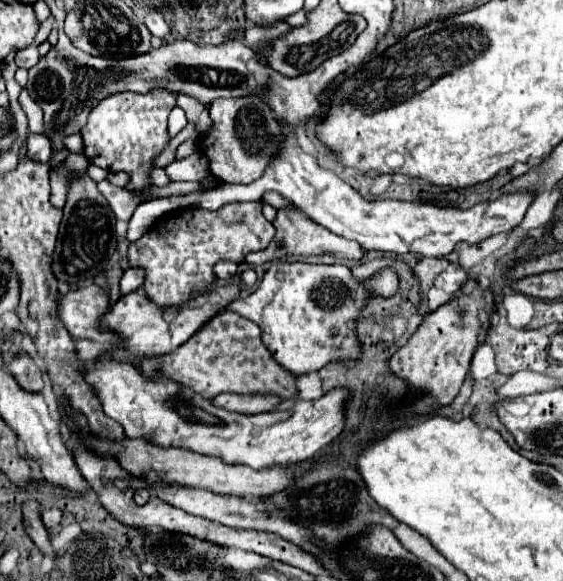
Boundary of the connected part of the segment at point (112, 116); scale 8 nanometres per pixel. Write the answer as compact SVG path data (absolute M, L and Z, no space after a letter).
M151 89L145 95L137 93L113 93L99 101L91 113L89 121L81 129L85 155L93 165L99 165L109 171L125 171L131 175L129 189L141 191L149 187L149 173L153 157L163 151L169 143L167 135L167 117L175 107L177 93L169 93L167 89Z

